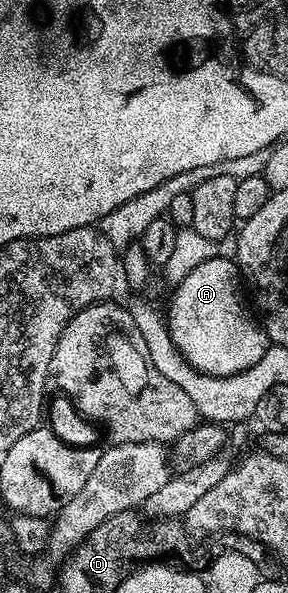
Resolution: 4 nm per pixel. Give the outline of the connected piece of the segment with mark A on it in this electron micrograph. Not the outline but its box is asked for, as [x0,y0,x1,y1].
[166,255,270,376]

